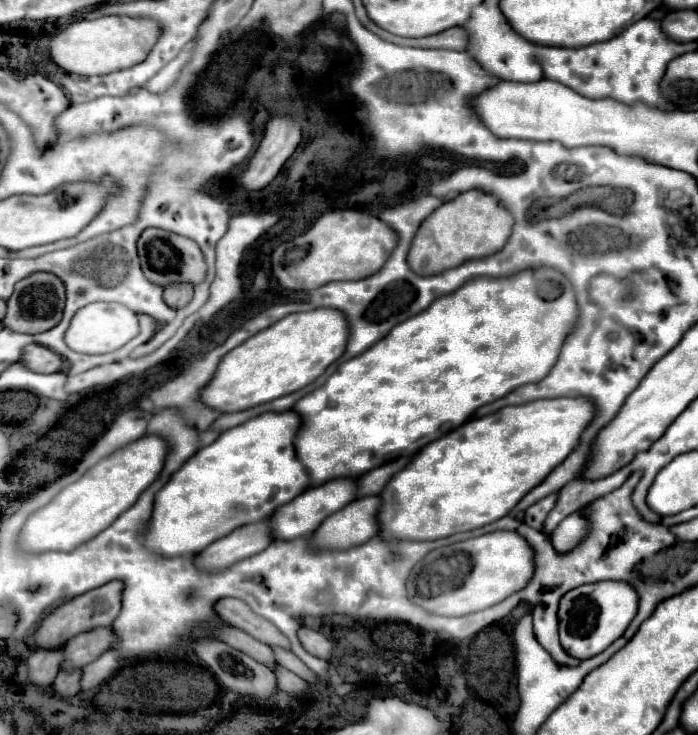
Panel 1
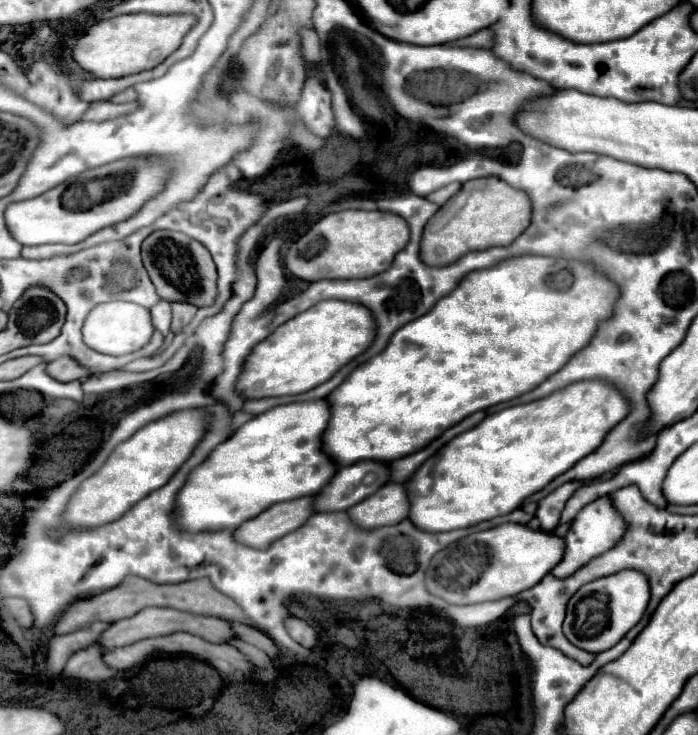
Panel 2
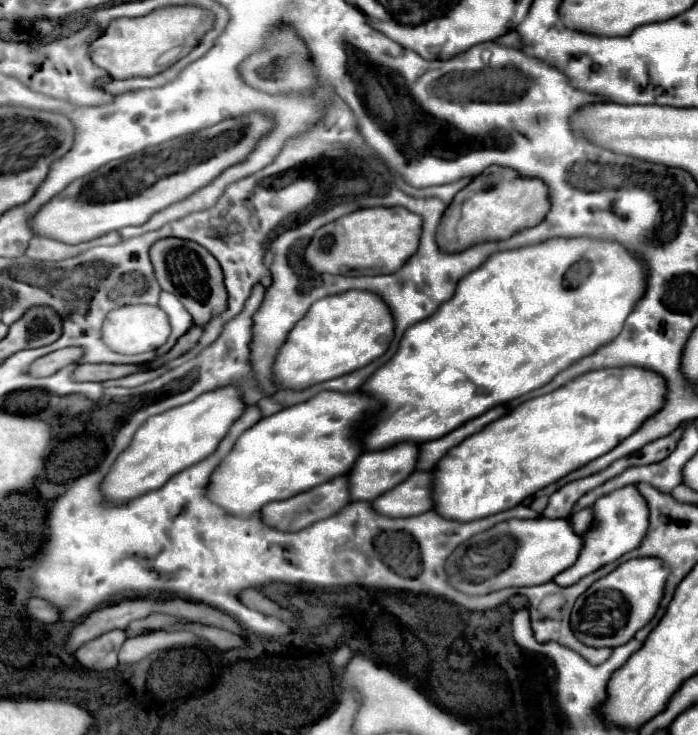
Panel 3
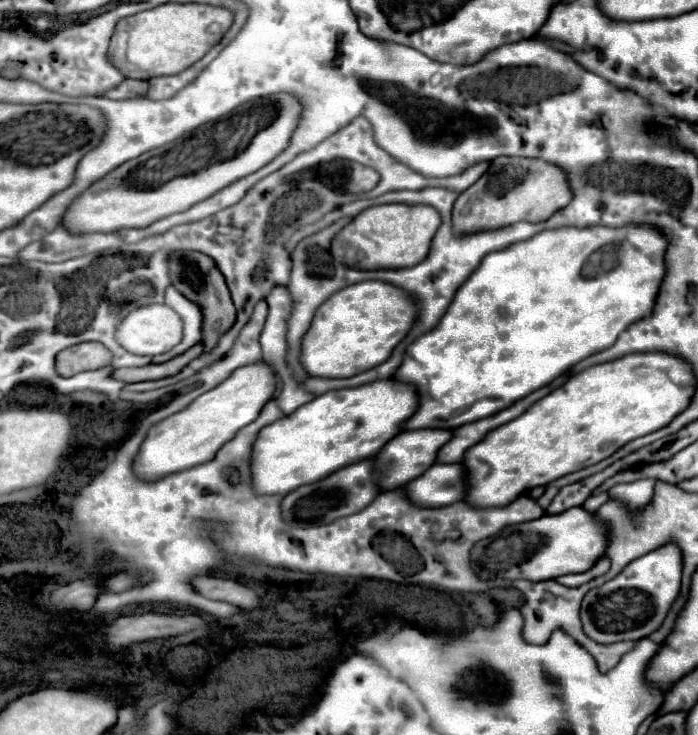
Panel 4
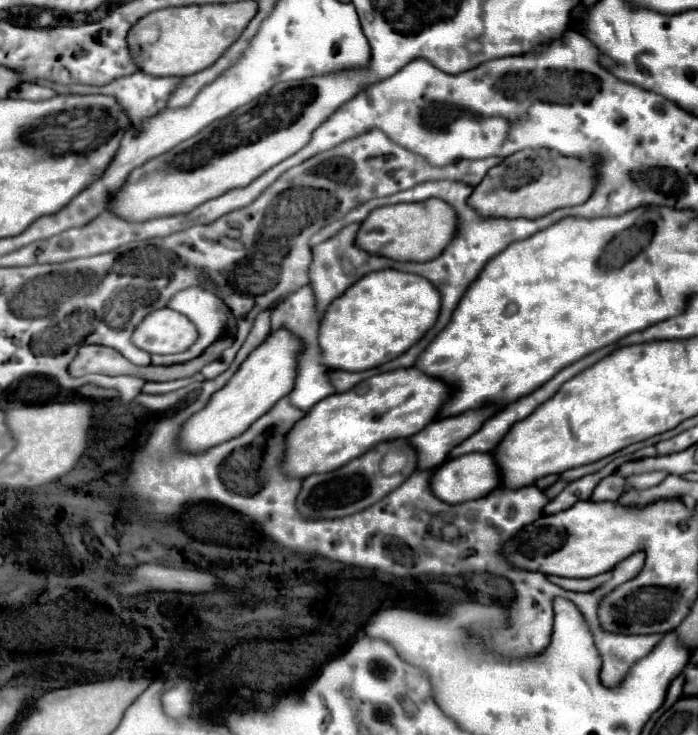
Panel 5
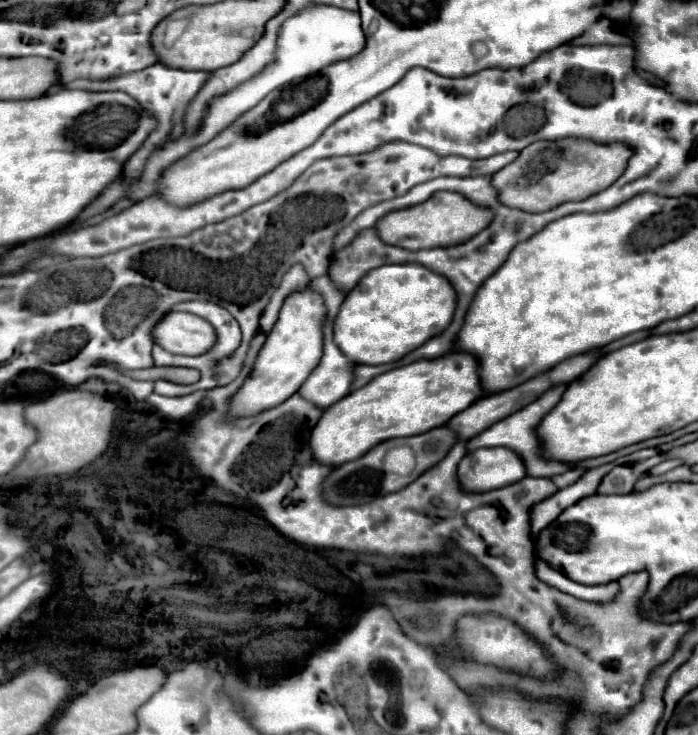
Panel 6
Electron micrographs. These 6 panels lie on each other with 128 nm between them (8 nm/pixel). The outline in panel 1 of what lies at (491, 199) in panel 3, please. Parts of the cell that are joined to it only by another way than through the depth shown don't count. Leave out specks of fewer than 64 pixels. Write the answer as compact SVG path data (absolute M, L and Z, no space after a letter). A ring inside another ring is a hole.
M468 190L456 196L450 202L444 202L440 208L436 208L418 228L410 252L408 252L408 264L416 274L428 276L438 274L448 268L460 266L464 260L484 258L508 242L512 234L514 218L510 210L494 196L480 190Z

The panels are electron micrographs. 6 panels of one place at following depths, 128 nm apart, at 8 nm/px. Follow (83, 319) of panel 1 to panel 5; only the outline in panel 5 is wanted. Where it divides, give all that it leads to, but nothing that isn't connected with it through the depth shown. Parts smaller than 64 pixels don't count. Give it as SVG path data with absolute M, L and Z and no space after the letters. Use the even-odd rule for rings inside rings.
M170 308L152 312L132 334L132 342L150 354L186 352L196 338L196 326L184 314Z

